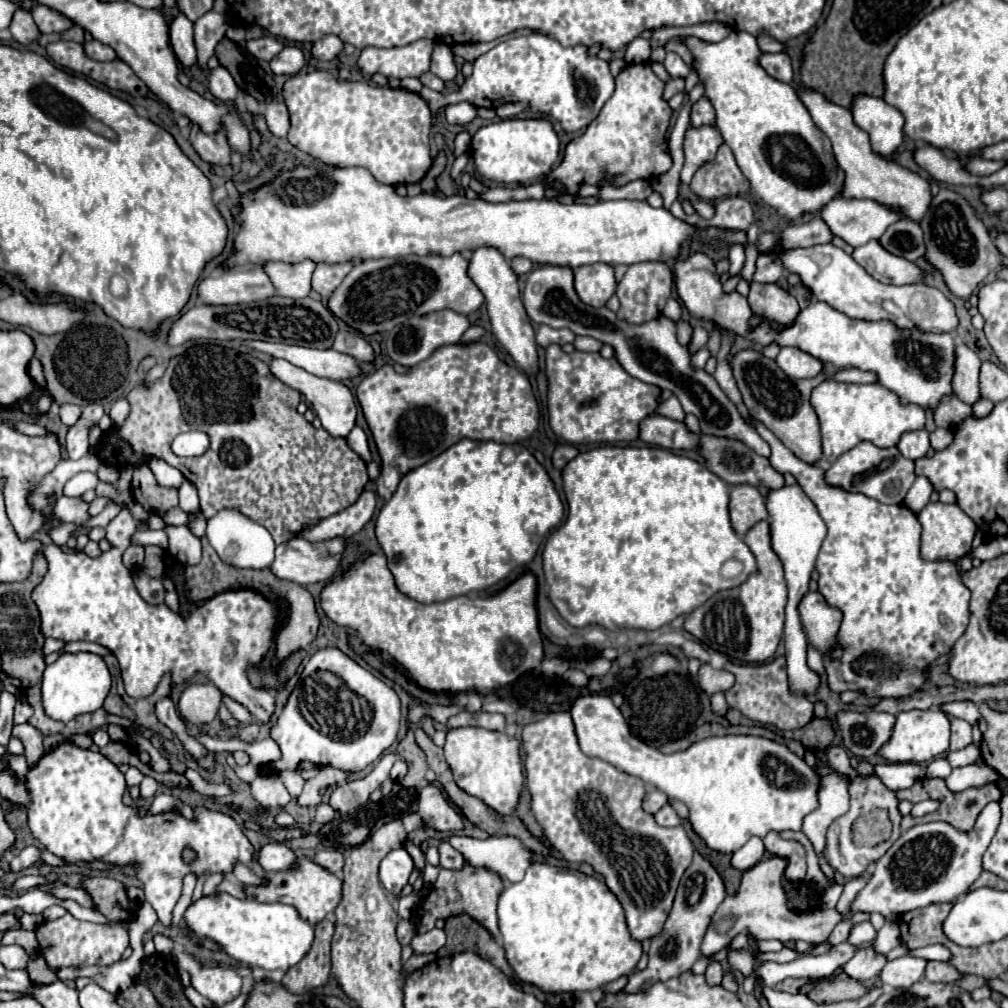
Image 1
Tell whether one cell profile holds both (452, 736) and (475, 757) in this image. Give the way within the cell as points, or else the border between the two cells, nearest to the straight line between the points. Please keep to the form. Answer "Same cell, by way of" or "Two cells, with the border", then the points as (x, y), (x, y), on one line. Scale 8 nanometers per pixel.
Same cell, by way of (465, 747)

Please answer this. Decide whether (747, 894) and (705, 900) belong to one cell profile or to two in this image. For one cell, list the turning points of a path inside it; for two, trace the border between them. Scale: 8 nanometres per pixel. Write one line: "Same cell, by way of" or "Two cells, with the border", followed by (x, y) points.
Two cells, with the border (701, 954), (701, 944), (704, 935), (711, 925), (714, 913), (716, 913), (720, 903), (724, 901), (727, 895)

